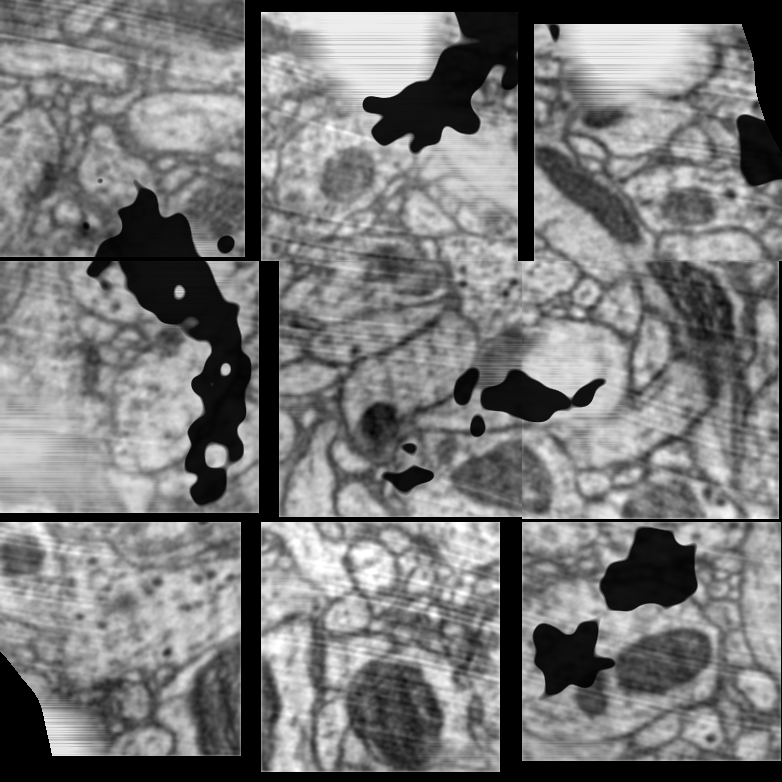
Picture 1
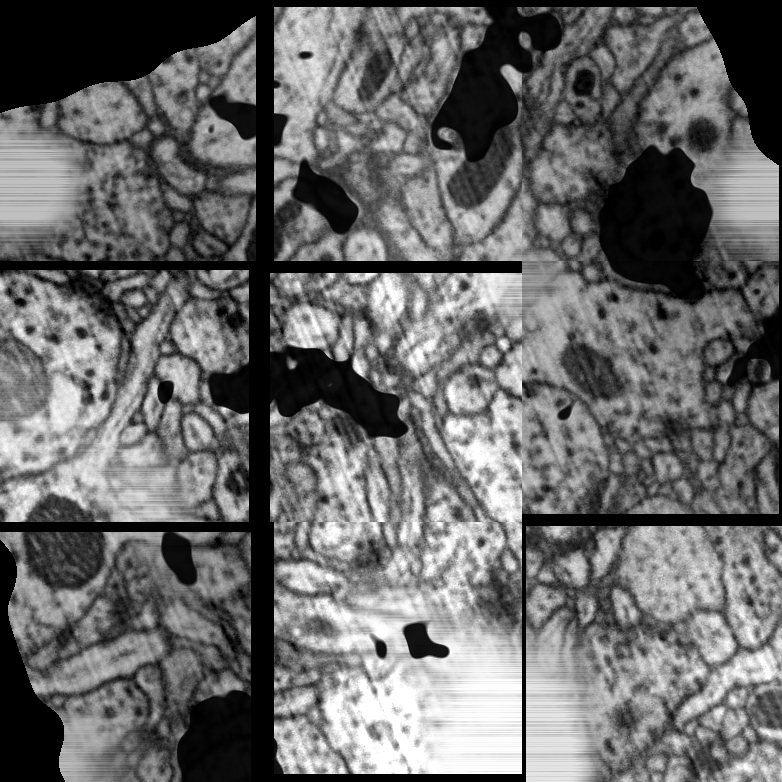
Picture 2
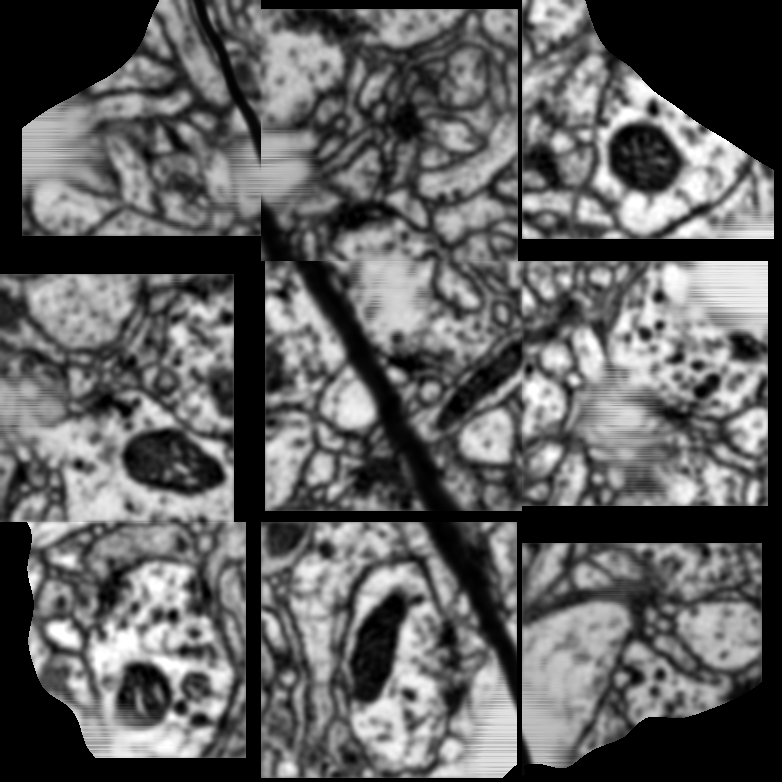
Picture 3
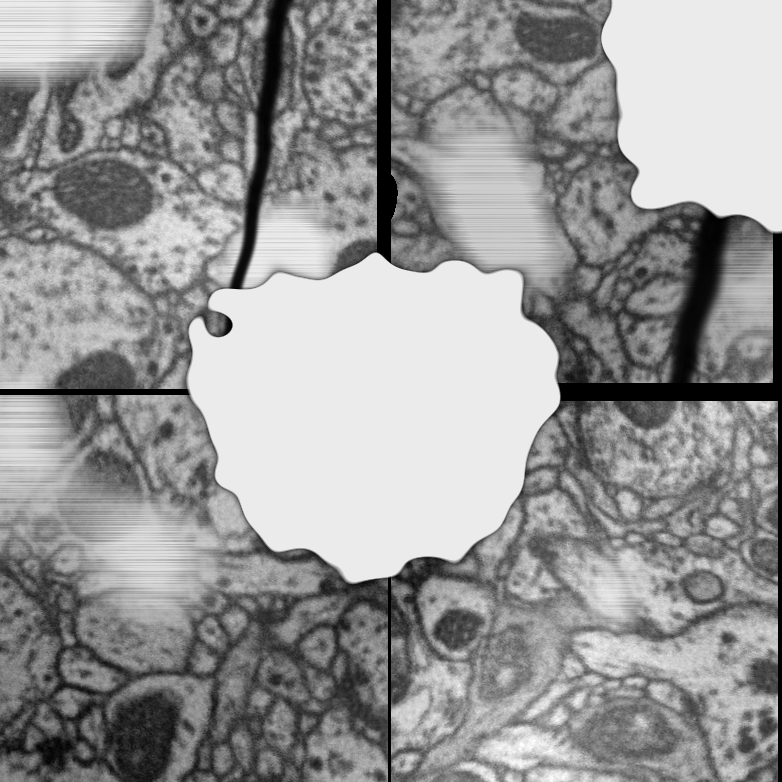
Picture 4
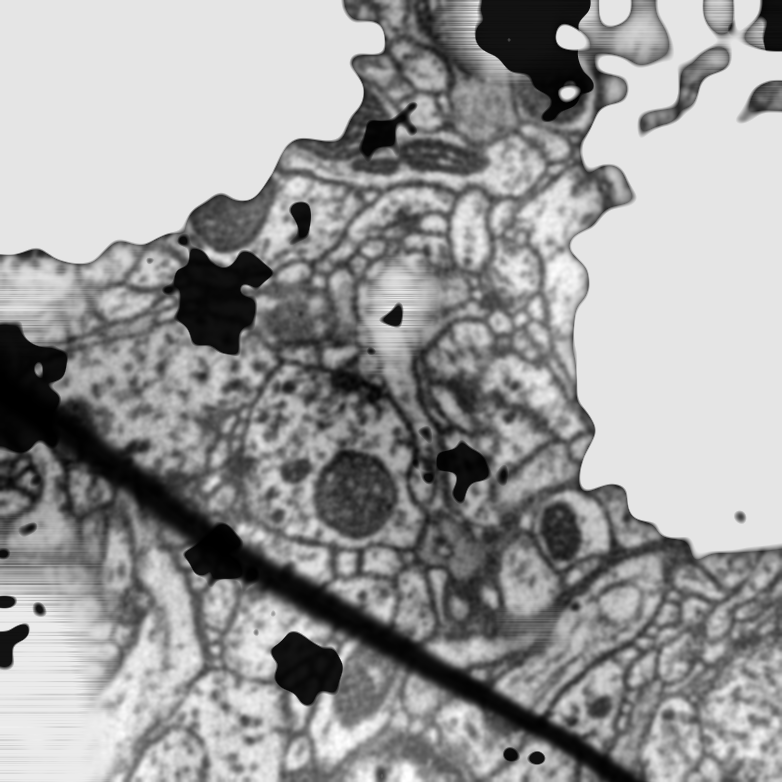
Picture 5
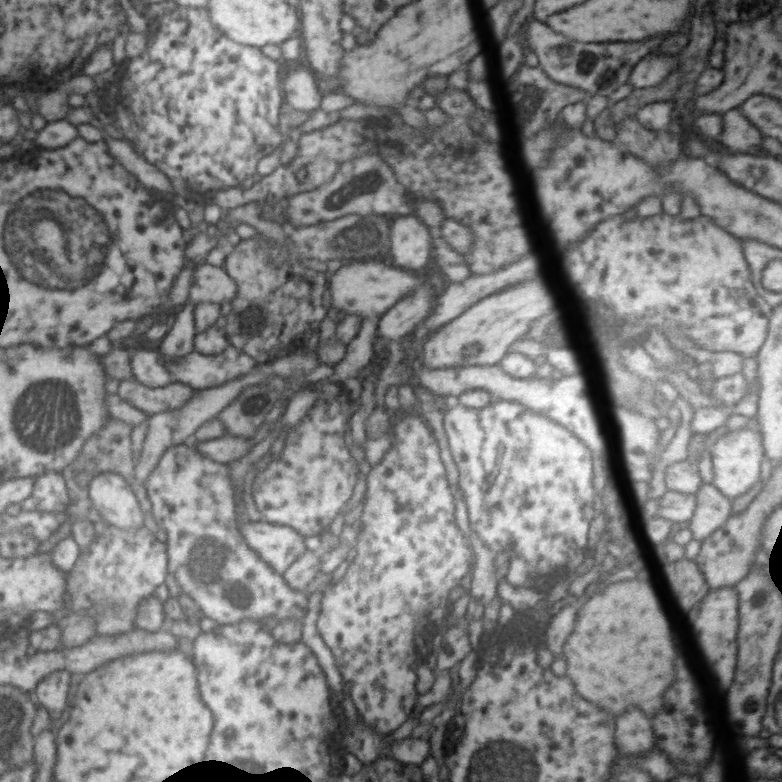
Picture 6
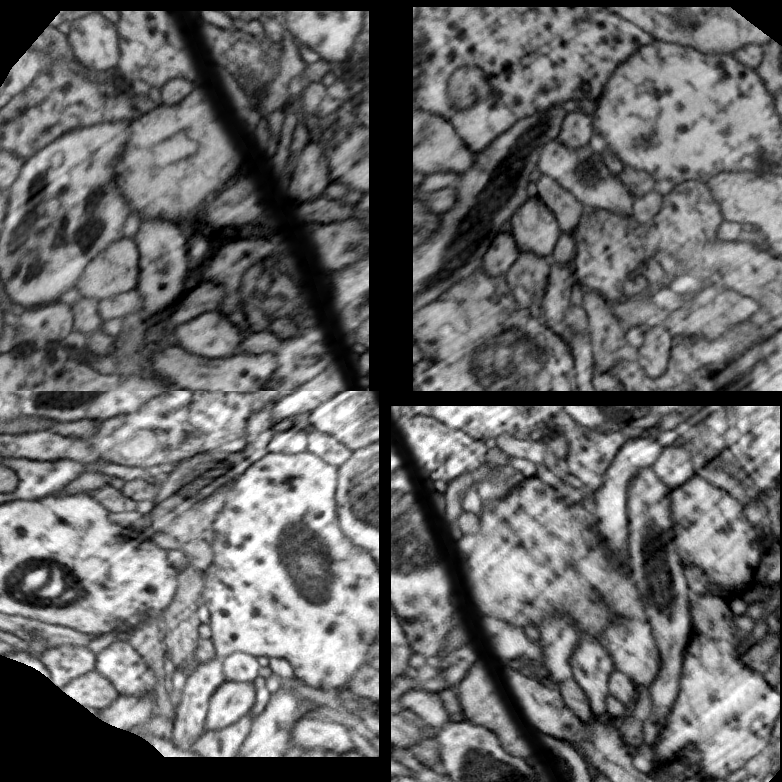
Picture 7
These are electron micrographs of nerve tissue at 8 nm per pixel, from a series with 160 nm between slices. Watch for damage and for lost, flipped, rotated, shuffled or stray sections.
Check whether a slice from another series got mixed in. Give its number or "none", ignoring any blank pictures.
1

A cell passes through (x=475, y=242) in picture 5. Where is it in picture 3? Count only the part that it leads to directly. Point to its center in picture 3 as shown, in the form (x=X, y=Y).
(x=487, y=438)

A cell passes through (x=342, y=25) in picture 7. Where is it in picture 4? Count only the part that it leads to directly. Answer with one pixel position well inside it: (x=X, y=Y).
(x=519, y=89)

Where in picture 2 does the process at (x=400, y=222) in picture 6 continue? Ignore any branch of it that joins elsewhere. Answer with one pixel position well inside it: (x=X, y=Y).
(x=367, y=252)

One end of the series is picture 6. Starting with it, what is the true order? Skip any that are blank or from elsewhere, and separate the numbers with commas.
6, 2, 3, 7, 4, 5

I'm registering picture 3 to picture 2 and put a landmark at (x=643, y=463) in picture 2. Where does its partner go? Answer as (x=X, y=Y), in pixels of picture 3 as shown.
(x=113, y=383)

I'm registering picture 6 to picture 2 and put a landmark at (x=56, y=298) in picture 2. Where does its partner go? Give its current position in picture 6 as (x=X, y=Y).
(x=135, y=179)

